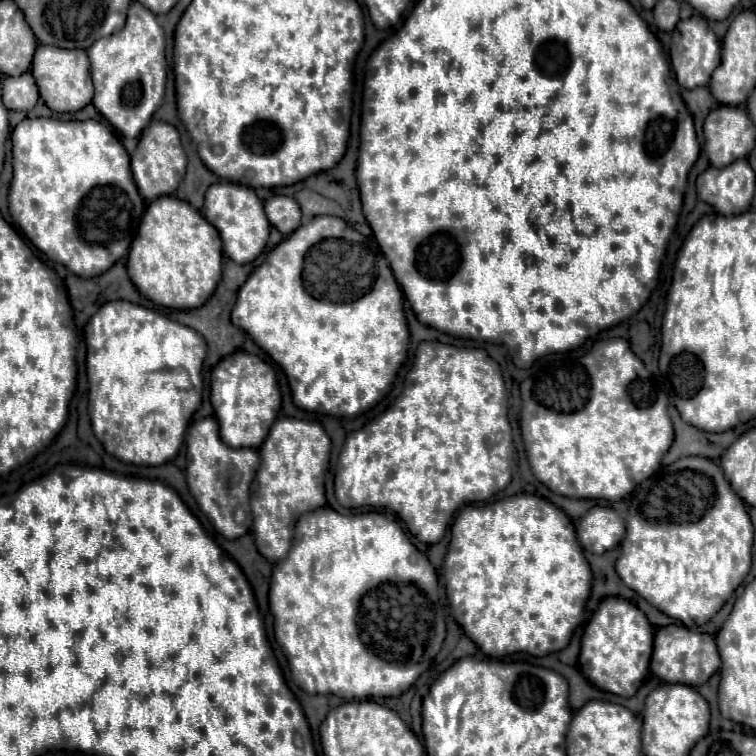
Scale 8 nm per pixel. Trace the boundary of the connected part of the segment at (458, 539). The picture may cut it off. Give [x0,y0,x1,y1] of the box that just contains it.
[443,494,593,658]

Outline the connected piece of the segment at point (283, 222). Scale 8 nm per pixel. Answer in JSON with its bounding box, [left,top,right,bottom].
[265,196,301,236]

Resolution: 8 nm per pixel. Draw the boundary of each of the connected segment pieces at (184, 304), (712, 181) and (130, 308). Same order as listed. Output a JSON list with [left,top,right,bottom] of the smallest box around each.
[[127,196,221,310],[697,160,755,216],[87,300,207,466]]

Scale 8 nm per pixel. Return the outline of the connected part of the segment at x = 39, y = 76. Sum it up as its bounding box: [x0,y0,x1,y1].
[31,46,93,112]

